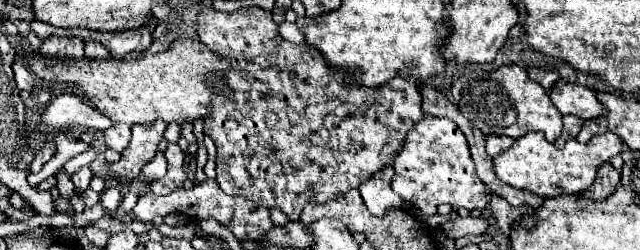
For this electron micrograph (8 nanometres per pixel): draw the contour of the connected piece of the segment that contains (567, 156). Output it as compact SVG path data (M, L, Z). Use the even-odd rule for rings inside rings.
M531 131L515 139L515 143L507 151L493 157L493 165L495 165L497 177L515 189L525 189L543 197L577 195L591 185L591 181L595 179L597 167L607 163L613 155L619 155L621 149L623 149L621 139L613 137L611 133L595 135L587 143L569 139L563 149L557 149L553 143L545 139L541 131L537 133Z

